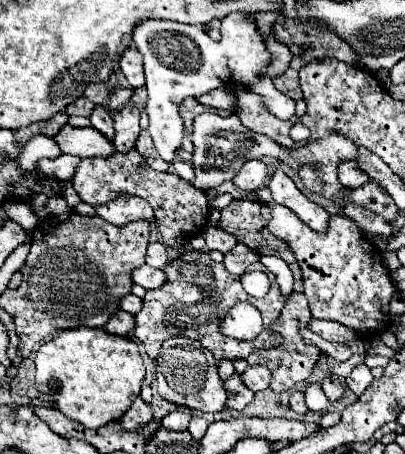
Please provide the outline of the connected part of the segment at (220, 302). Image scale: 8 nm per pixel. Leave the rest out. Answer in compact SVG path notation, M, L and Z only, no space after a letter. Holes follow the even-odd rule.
M186 252L180 258L172 260L164 272L168 276L166 284L158 290L148 290L144 296L144 308L136 314L136 328L134 328L134 336L136 340L140 340L144 344L144 350L150 358L158 356L158 350L162 346L162 342L168 336L174 334L184 334L188 338L196 338L202 342L202 346L206 350L210 350L214 354L214 358L246 358L252 350L258 348L274 348L278 342L282 342L280 334L274 334L270 328L276 324L278 326L278 318L282 312L282 306L286 306L286 298L282 298L282 292L278 290L278 284L274 282L274 274L270 274L266 270L264 264L254 262L248 266L248 272L252 270L262 270L268 274L270 278L270 292L264 298L252 298L250 294L246 294L246 290L242 288L242 282L238 276L232 276L224 264L214 262L208 252ZM238 302L250 302L254 304L260 312L262 312L262 320L264 320L264 330L256 336L256 340L234 340L228 338L220 332L220 322L222 318L230 312L230 308Z

